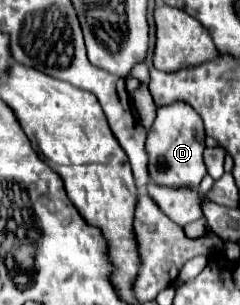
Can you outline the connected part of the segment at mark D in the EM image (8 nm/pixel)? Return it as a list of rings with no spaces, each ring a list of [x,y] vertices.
[[[171,103],[169,107],[161,107],[147,135],[147,155],[149,155],[149,177],[155,185],[171,187],[171,189],[197,189],[203,177],[207,175],[207,167],[203,163],[205,151],[205,129],[201,117],[187,103]]]

